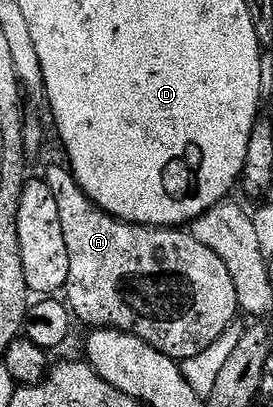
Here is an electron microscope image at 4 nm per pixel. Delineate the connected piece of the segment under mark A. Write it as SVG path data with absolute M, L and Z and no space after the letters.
M65 165L48 167L44 181L56 199L60 229L64 231L64 244L68 244L68 280L64 298L77 321L79 318L87 322L90 328L135 334L152 348L164 352L164 356L175 360L200 356L204 348L216 344L224 331L235 325L237 318L234 317L240 314L236 284L232 284L224 260L220 260L212 248L204 248L193 233L182 228L137 226L135 222L113 218L82 191Z

